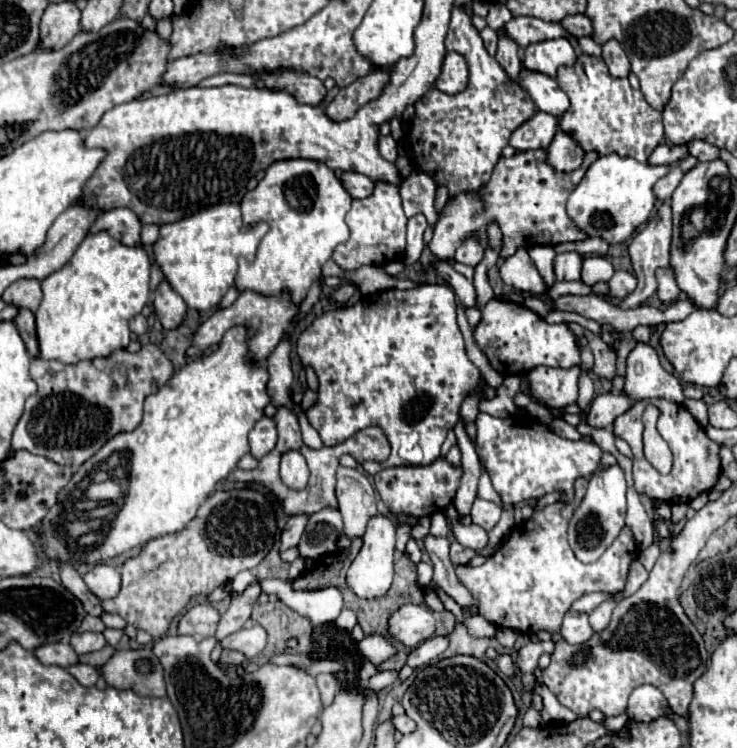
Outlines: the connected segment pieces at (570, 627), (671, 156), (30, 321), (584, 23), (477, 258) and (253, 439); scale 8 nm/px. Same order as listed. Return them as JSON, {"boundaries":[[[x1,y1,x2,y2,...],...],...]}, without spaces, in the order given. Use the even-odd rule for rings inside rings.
{"boundaries":[[[569,610,563,618,563,624,561,624,561,636,565,642,569,644,583,644,591,638,593,630,587,622,587,614,583,612,573,612]],[[659,144,653,154,647,158,649,166,659,166,659,164,677,164,683,156,687,156,687,146,673,146,673,144]],[[19,310,17,312,17,318,11,320,19,334,21,334,21,340,25,342,25,348,29,350,29,356,35,358,37,356,37,332,35,332,35,316,31,310]],[[585,14,569,16,569,18,565,18,565,22,561,22,561,26,565,26,565,32,573,34,575,38,591,34,591,20]],[[475,236,467,238,467,240,459,246,459,250,457,250,457,254,455,254,455,262,461,262,461,264,473,266,473,268,481,262,481,258,483,258,483,248,481,248,481,244,479,244,479,240,477,240]],[[263,416,255,428,249,432,249,452,253,458,263,458,267,452,271,452,277,444,277,430,275,430,275,422,267,416]]]}

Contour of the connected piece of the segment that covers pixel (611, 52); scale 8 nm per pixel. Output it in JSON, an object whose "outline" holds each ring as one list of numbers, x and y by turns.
{"outline":[[609,40,603,44,603,60,609,68,609,74,613,78,627,78,631,72,631,64,623,48,619,46,617,40]]}

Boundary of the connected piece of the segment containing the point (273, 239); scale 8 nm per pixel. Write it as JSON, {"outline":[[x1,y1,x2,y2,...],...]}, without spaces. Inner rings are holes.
{"outline":[[281,160,271,164,257,188,241,200,243,224,267,222,269,232,263,236,255,260,237,272,235,288,239,292,257,290,257,294,289,290,293,302,301,304,313,282,321,280,321,266,331,258,335,246,349,240,345,214,351,200,337,174,321,162]]}

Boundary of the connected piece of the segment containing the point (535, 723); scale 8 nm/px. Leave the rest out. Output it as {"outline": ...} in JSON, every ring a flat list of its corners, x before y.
{"outline":[[529,708,523,716,523,726,529,726,529,728,539,728,543,724,541,720,541,714,535,710,535,708]]}

